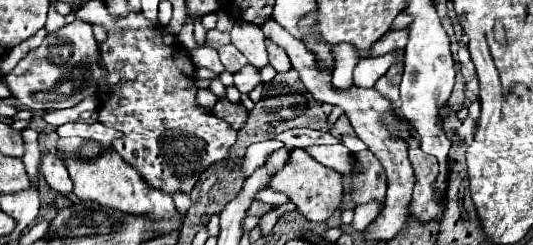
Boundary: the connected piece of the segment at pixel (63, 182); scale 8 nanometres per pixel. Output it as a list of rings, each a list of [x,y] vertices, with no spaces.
[[[53,153],[41,155],[39,175],[43,175],[45,181],[51,185],[51,189],[55,189],[59,193],[73,191],[73,181],[71,181],[71,177],[67,173],[65,163],[57,155],[53,155]]]

